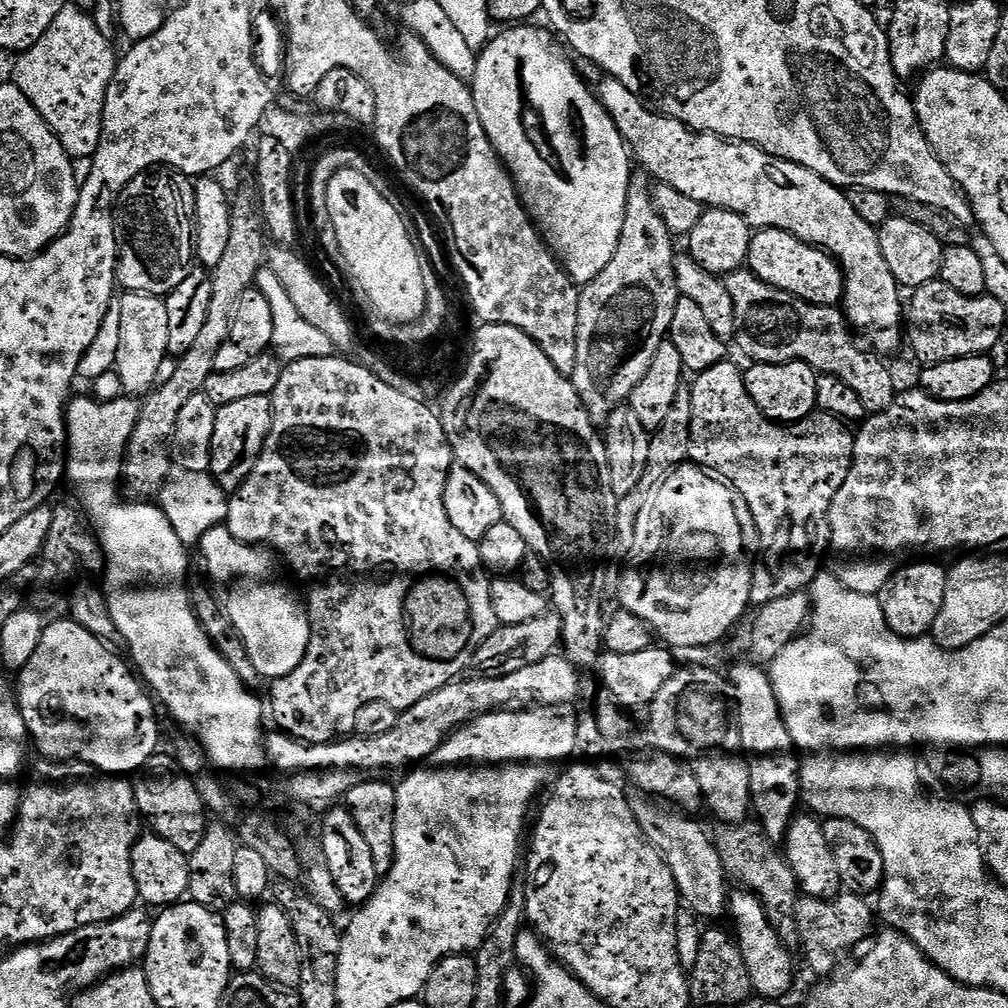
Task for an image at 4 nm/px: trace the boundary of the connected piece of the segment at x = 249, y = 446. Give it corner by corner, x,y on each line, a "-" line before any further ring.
267,396
238,398
238,402
221,404
217,407
210,473
222,491
227,494
236,492
250,474
250,470
254,470
262,454
262,446
272,428
273,415
272,402

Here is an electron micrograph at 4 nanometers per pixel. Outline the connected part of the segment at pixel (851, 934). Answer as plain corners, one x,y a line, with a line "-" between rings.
847,890
841,891
840,895
832,900
804,896
796,901
794,923
800,927
800,944
804,947
804,960
814,975
824,976
820,978
831,977
835,973
832,971
836,968
836,956
858,947
864,939
867,941
873,935
874,908
868,903
865,897
857,896
855,892

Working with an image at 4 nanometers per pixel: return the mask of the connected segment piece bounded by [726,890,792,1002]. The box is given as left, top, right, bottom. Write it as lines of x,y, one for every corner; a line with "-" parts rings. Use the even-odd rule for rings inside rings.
736,890
726,900
726,912
736,923
734,935
742,950
742,962
746,962
746,974
750,974
753,993
766,1000
783,1001
782,998
792,988
792,956
786,945
775,932
773,921
766,918
764,907
758,898
747,890

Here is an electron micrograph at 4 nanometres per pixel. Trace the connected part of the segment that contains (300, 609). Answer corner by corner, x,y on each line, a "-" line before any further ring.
226,526
214,527
205,533
198,543
198,550
204,555
204,564
212,575
211,583
222,597
224,611
228,613
230,622
242,635
249,658
258,674
265,681
271,682
281,680
294,671
306,654
312,628
308,625
308,614
301,597
300,600
296,597
295,590
280,577
280,572
276,569
277,557
267,547
243,544
241,540
234,538
234,534
230,534

